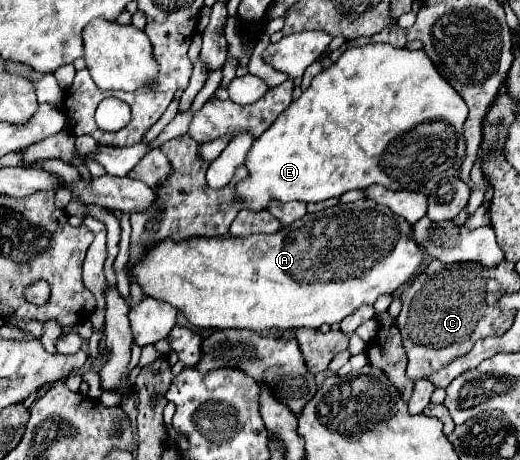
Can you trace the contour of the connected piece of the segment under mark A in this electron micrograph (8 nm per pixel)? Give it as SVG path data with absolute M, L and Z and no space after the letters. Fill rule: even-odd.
M357 200L351 204L337 204L321 212L309 212L275 234L253 234L247 238L191 238L179 244L163 240L133 268L133 276L149 296L145 296L139 306L129 310L131 330L139 346L155 344L157 340L169 336L177 324L179 310L197 328L249 328L263 332L271 328L295 330L339 324L361 306L373 306L379 296L395 294L413 278L421 262L423 248L415 242L411 224L403 216L391 212L387 206L375 204L373 200ZM169 294L173 298L181 298L181 302L167 300Z

